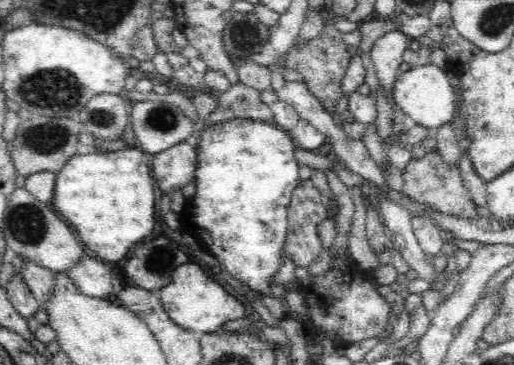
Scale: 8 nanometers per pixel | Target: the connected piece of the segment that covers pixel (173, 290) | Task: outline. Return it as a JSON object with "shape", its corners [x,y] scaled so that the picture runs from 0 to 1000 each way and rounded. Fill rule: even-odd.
{"shape":[[[377,712],[344,729],[333,770],[309,795],[309,822],[335,879],[348,899],[385,921],[418,912],[426,896],[453,874],[477,871],[477,833],[444,803],[430,778],[409,764]]]}

